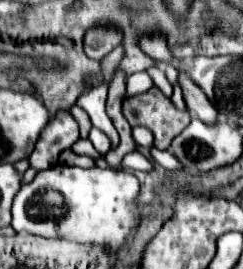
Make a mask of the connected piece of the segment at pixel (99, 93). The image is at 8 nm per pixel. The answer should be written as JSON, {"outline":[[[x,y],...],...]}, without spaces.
{"outline":[[[104,83],[96,85],[88,93],[82,93],[78,97],[78,105],[90,115],[92,125],[108,135],[112,149],[116,149],[118,147],[118,131],[114,129],[110,117],[106,115],[106,91],[108,91],[108,87]]]}

